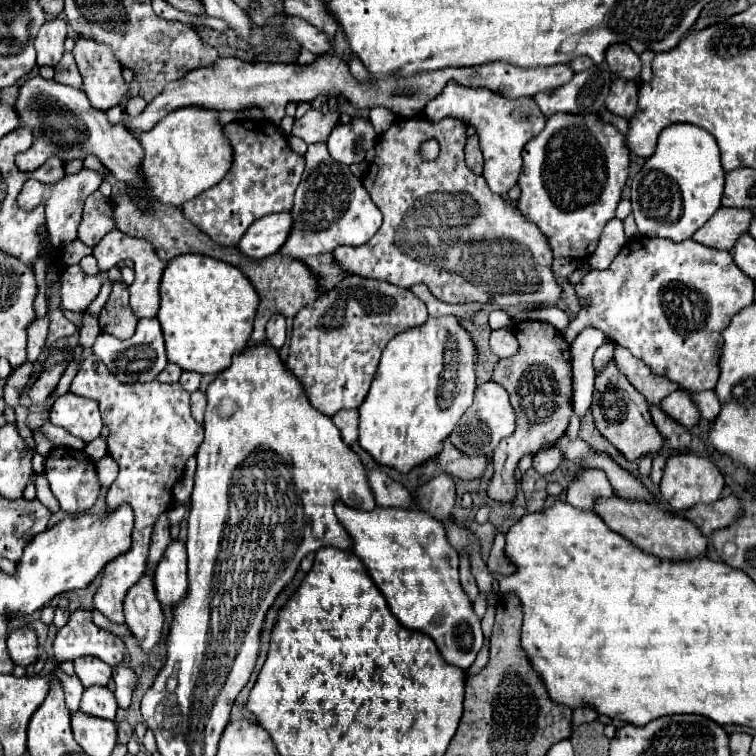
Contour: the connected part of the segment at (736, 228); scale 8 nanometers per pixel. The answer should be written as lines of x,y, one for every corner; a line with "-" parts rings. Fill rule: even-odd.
718,208
716,216
696,232
694,240
718,250
732,250
736,240
748,232
752,222
752,210
736,210
736,208

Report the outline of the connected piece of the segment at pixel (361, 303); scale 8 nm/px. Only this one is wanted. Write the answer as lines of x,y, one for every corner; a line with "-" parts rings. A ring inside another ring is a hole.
356,274
348,276
296,314
286,368
298,378
310,404
322,414
334,416
338,410
358,408
370,390
384,346
396,334
426,320
426,304
408,288

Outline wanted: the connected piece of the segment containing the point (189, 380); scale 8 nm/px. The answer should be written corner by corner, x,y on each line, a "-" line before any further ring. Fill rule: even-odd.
182,372
182,376
180,376
180,384
188,390
188,392
196,392
198,390
198,386
200,386
200,374
196,374
196,372

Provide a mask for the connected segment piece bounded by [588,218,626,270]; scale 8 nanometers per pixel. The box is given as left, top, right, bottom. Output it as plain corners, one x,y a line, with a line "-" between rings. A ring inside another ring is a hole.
614,218
612,222
608,222
602,230
600,242
596,252
590,256
588,264
594,270
606,270
608,264
612,264
612,260
616,258
616,254
620,252
620,248
626,244
624,238
624,228
622,228
622,220

